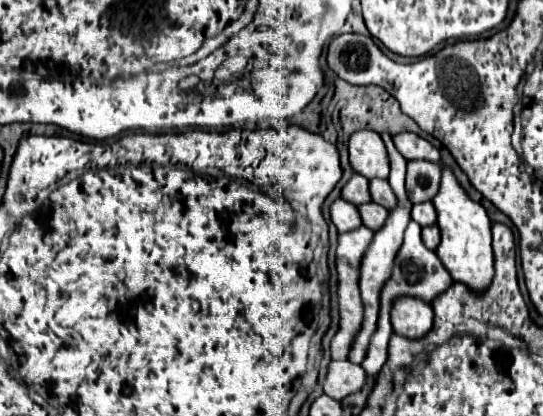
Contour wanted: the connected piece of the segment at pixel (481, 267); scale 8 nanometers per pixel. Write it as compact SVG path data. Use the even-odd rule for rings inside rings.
M448 167L442 171L442 183L438 195L432 199L436 203L438 227L442 231L442 241L436 249L442 265L452 275L454 281L464 283L472 291L486 291L494 277L494 255L492 255L492 235L490 235L490 219L480 203L474 203L466 191L458 185L456 177Z

